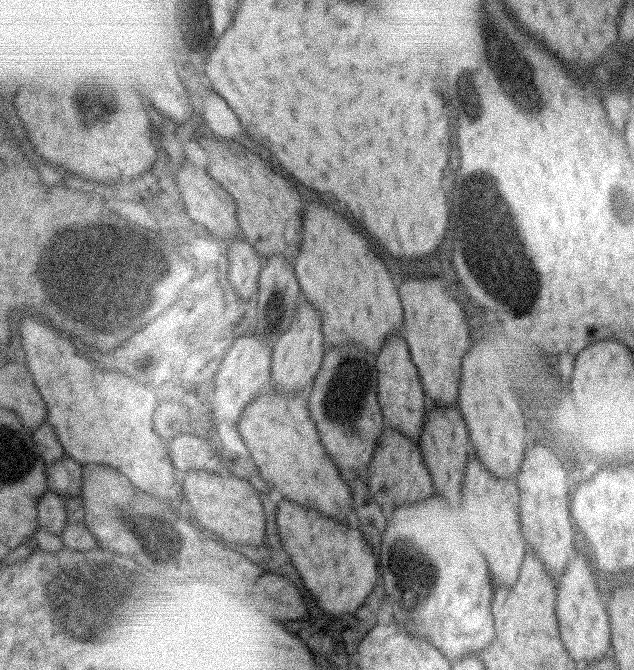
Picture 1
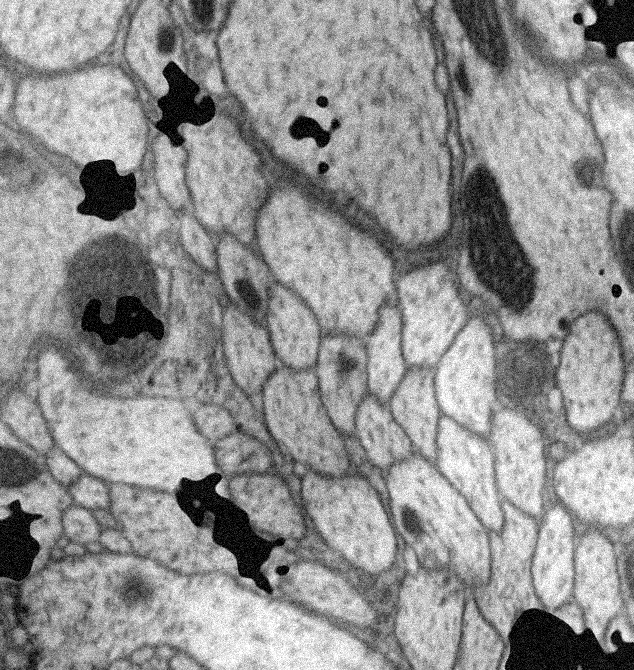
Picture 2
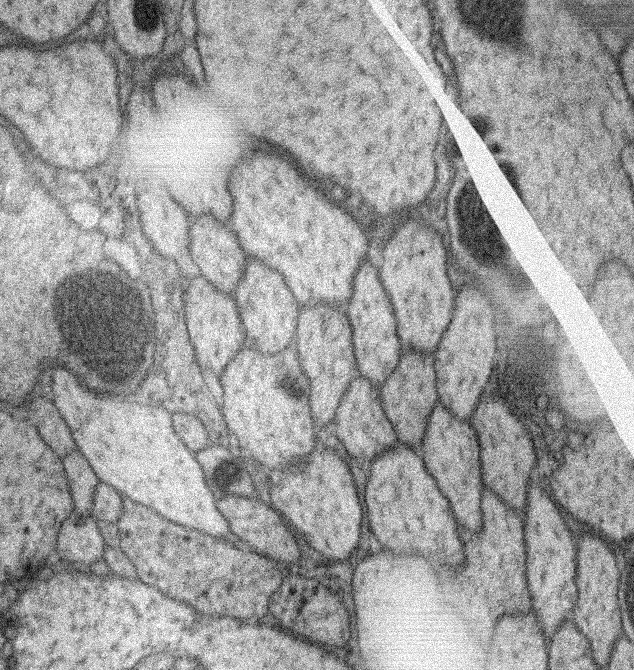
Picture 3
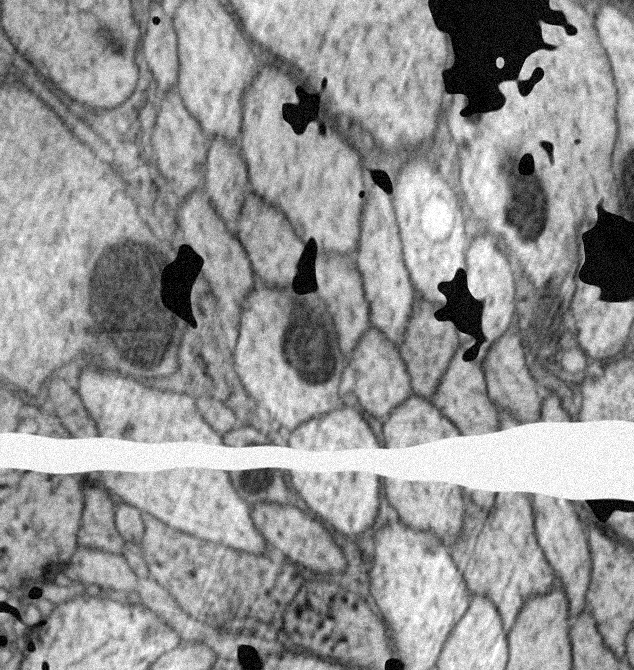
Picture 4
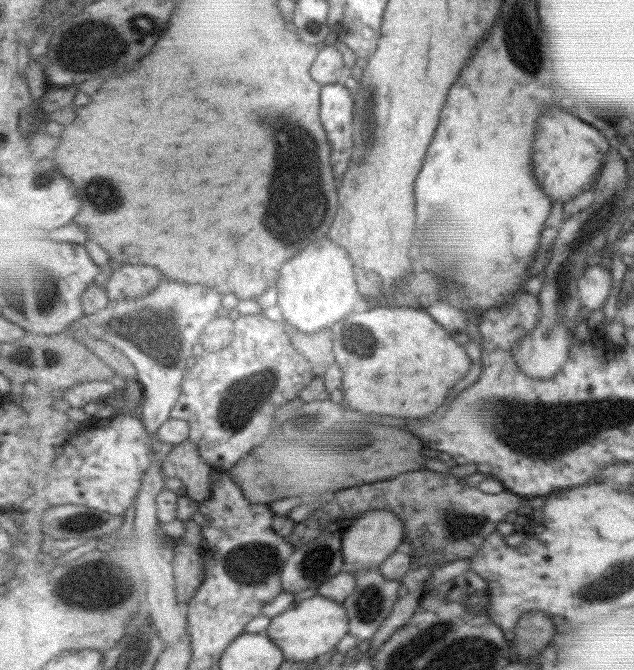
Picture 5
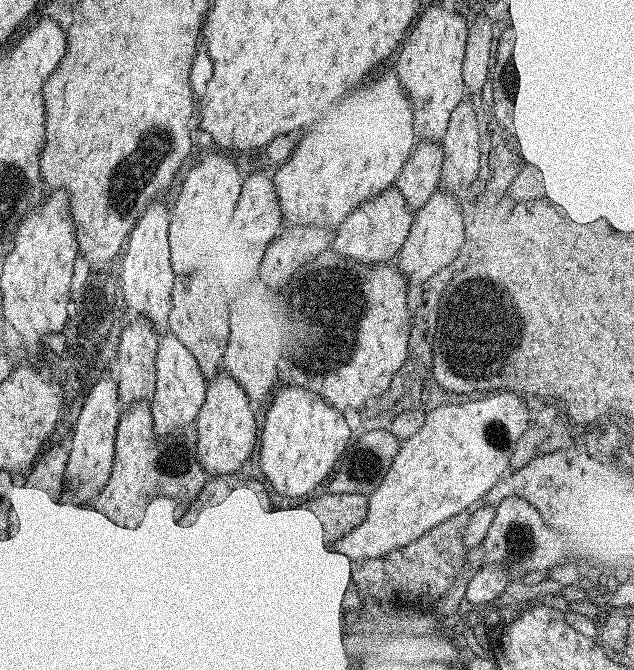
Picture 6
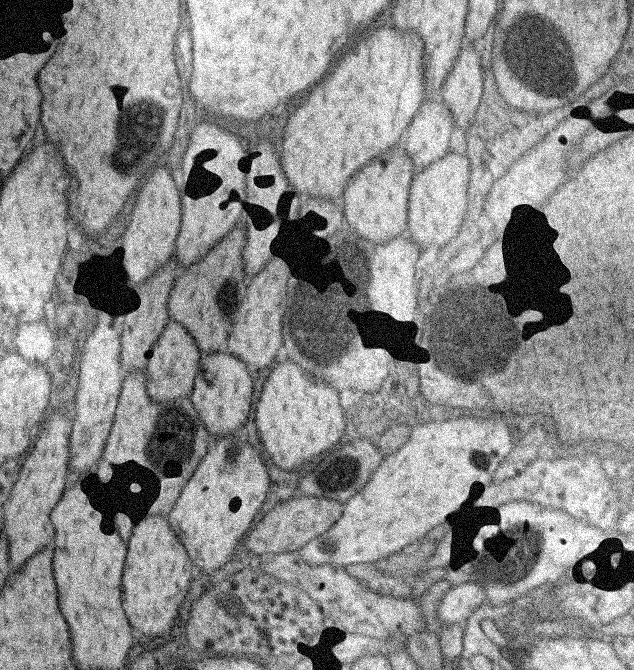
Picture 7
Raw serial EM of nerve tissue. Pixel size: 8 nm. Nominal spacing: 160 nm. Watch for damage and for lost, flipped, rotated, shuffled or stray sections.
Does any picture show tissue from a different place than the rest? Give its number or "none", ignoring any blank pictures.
5

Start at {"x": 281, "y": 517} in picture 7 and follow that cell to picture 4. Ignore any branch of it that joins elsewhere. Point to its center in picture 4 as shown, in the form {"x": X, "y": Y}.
{"x": 301, "y": 540}

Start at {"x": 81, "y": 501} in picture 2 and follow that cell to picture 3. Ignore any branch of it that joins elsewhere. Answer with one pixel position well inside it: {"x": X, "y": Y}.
{"x": 106, "y": 505}

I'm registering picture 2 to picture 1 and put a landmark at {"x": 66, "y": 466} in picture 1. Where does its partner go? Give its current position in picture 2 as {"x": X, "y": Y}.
{"x": 66, "y": 475}

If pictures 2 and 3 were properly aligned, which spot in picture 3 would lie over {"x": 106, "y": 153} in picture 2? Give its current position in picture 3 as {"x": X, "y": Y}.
{"x": 76, "y": 158}

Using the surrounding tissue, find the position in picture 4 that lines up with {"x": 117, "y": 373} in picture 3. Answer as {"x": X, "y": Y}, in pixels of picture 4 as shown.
{"x": 131, "y": 344}

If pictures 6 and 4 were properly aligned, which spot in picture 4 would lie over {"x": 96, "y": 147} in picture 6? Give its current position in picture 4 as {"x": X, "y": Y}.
{"x": 552, "y": 118}

